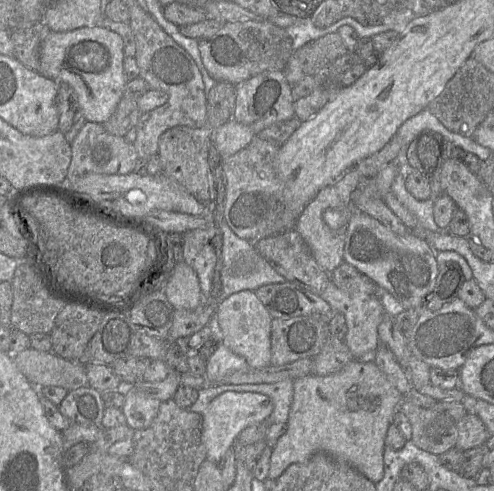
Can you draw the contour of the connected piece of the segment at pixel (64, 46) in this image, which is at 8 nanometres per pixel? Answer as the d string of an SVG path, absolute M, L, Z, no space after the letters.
M102 25L81 27L65 32L47 31L40 46L39 73L58 84L68 84L74 90L78 108L86 122L104 124L115 112L128 83L123 68L124 58L124 43L121 36Z

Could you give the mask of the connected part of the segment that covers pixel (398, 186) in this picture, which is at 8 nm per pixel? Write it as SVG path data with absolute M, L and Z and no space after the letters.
M403 146L399 156L393 161L398 165L398 174L392 183L391 191L402 205L416 217L420 227L433 232L446 232L440 229L434 221L434 200L431 198L418 200L406 189L406 176L408 169L412 168L409 166L407 155L405 154L407 148L408 146Z

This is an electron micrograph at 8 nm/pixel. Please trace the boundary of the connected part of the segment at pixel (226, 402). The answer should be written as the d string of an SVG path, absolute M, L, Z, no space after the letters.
M228 391L214 398L202 413L202 438L207 459L218 464L236 444L240 433L248 426L266 421L273 411L271 399L260 393Z

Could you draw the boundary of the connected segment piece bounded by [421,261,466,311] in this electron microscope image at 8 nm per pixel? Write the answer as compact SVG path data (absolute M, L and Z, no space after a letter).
M447 262L438 268L433 289L425 296L421 311L438 311L458 297L458 292L465 282L460 265L456 262Z

